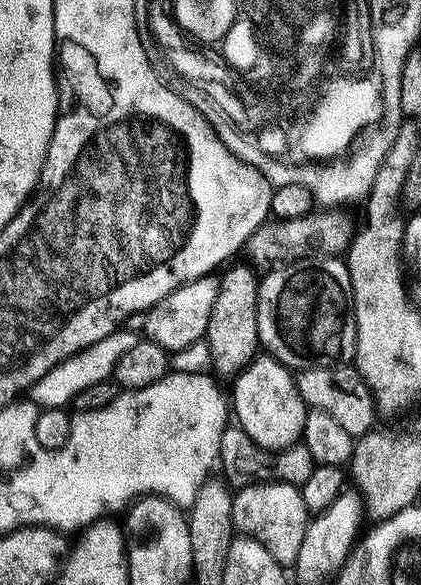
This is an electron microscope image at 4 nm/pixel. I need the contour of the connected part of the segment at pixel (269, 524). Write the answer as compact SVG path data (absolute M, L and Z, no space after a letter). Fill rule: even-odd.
M254 482L251 486L241 486L233 494L233 524L236 531L244 538L257 540L277 564L284 568L291 568L294 562L300 561L301 540L305 540L307 523L309 521L309 512L305 508L302 489L298 485L290 482Z

